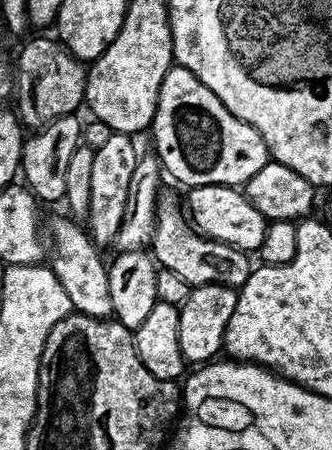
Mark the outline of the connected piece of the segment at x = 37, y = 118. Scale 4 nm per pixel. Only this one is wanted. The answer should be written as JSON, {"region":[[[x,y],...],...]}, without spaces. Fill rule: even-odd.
{"region":[[[30,39],[18,55],[18,103],[16,110],[23,128],[41,129],[65,115],[75,114],[84,103],[88,67],[74,58],[61,42]]]}

